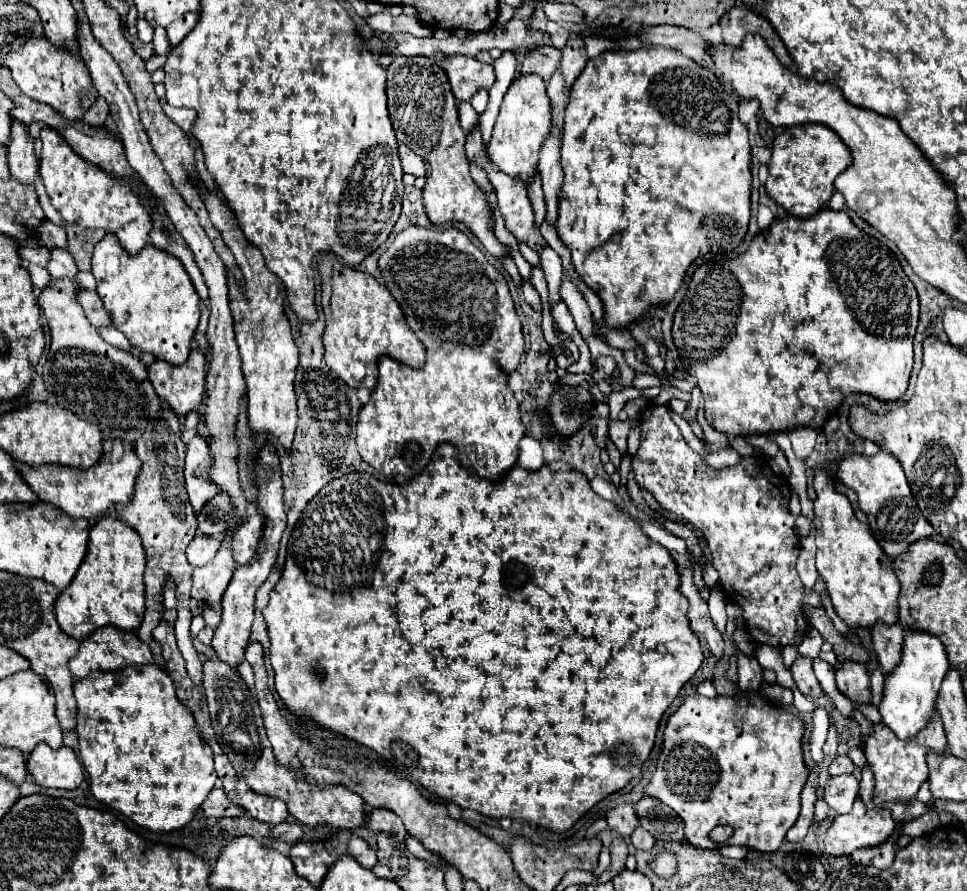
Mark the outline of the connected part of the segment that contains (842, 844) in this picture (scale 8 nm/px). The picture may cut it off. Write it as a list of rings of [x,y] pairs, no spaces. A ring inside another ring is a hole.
[[[858,799],[852,813],[838,815],[826,831],[824,851],[832,857],[842,857],[862,847],[878,847],[894,833],[894,829],[896,823],[888,809],[868,811]]]

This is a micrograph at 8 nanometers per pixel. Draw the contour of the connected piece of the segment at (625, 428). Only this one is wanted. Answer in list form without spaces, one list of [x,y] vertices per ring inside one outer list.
[[[629,418],[625,421],[609,420],[608,428],[611,441],[616,445],[622,455],[626,454],[628,451],[627,438],[631,429],[631,420]]]

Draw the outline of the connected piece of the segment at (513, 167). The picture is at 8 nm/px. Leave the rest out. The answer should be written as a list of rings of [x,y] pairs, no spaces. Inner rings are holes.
[[[522,75],[508,87],[504,95],[504,103],[500,107],[500,115],[488,147],[492,163],[498,165],[502,173],[518,177],[530,185],[538,173],[538,153],[550,133],[550,125],[550,99],[546,95],[546,83],[538,75]]]

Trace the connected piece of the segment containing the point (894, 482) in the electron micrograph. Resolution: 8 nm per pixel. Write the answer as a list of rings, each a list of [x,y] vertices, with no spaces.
[[[878,451],[878,455],[874,455],[874,457],[864,457],[864,455],[844,457],[838,465],[836,477],[846,487],[856,491],[858,507],[866,513],[868,527],[870,527],[874,539],[878,541],[878,545],[890,559],[896,559],[898,555],[906,553],[910,543],[932,535],[932,531],[934,531],[932,525],[922,517],[922,513],[916,505],[916,499],[910,491],[910,485],[906,481],[906,475],[890,453]]]

